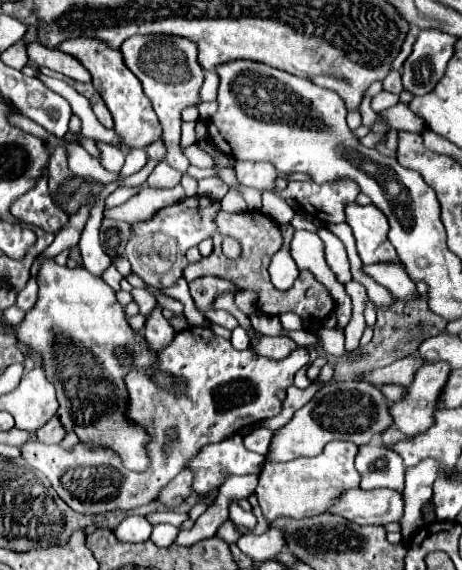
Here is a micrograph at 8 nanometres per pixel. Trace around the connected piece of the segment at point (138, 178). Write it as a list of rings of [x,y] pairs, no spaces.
[[[148,159],[148,163],[138,171],[138,173],[134,173],[134,175],[130,175],[128,179],[124,179],[124,181],[120,181],[120,185],[126,185],[126,187],[136,187],[136,185],[142,185],[144,181],[146,181],[146,177],[148,177],[148,173],[158,165],[160,161],[156,161],[156,159]]]

